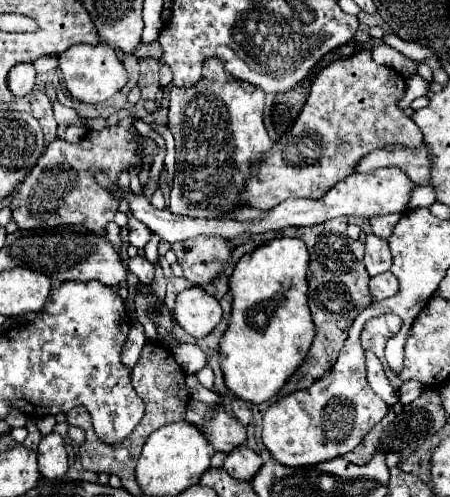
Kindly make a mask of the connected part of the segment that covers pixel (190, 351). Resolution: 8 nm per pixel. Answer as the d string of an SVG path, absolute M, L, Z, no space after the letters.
M178 345L172 349L172 355L186 373L198 373L206 365L206 357L196 345Z

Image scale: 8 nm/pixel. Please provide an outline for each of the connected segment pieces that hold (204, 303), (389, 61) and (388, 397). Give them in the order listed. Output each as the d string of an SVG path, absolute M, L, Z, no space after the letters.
M190 287L176 297L174 319L186 333L200 339L220 323L222 307L202 287Z
M386 43L372 47L372 59L376 59L376 63L388 65L392 69L418 69L418 65L412 59L404 57L402 53L398 53L396 49L392 49Z
M366 351L366 375L368 375L370 387L372 387L388 405L394 405L394 403L399 402L399 394L392 389L390 381L388 381L386 375L384 375L384 369L382 369L380 359L378 359L372 351Z

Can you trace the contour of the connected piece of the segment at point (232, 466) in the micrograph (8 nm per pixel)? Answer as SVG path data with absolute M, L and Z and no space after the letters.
M240 445L238 449L232 449L226 455L226 461L222 465L232 477L240 479L240 481L250 481L256 471L262 467L262 459L258 453L254 453L250 447Z

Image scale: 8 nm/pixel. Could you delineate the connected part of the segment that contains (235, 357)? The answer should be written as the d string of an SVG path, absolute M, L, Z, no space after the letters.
M272 239L266 245L260 245L252 253L246 253L236 263L228 287L232 293L232 317L230 325L220 339L220 367L224 371L226 387L246 403L264 403L272 399L296 367L304 361L314 329L312 317L308 313L308 249L300 239Z

